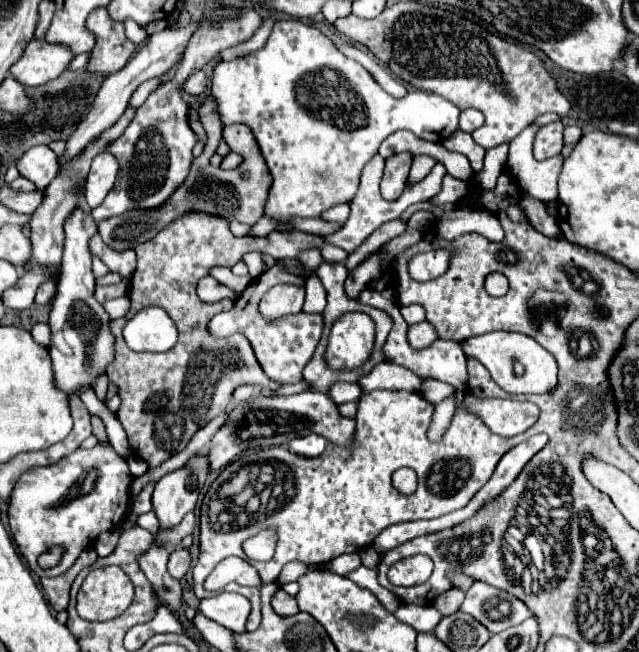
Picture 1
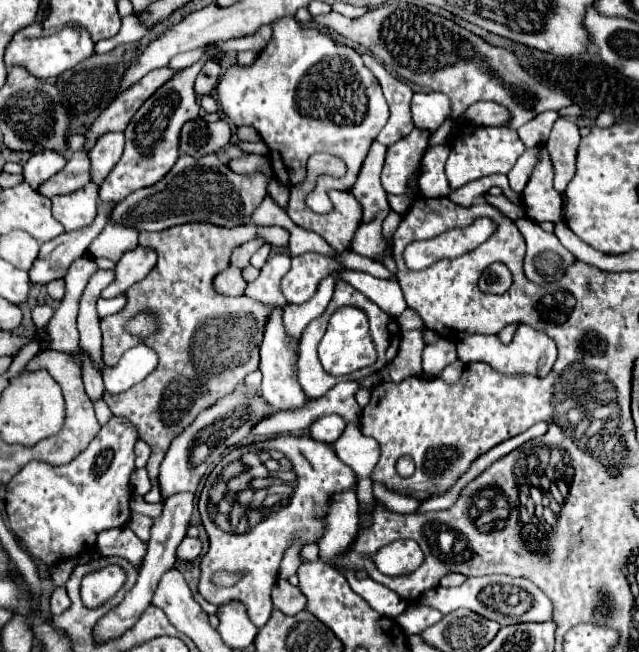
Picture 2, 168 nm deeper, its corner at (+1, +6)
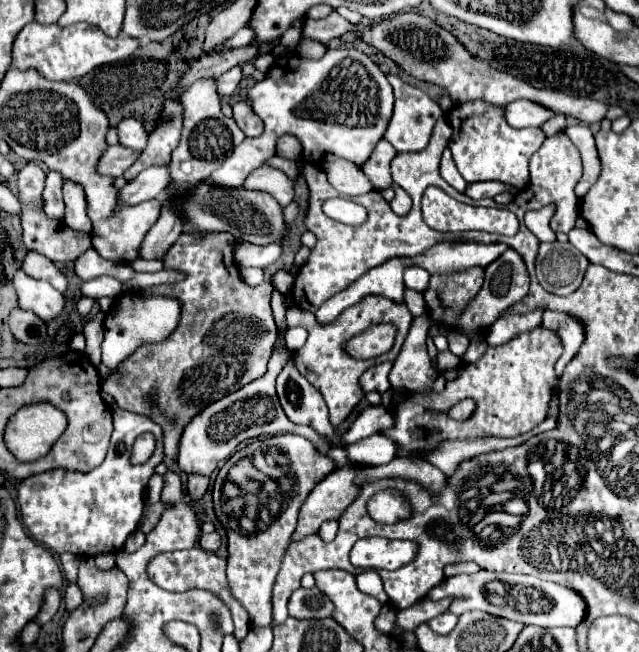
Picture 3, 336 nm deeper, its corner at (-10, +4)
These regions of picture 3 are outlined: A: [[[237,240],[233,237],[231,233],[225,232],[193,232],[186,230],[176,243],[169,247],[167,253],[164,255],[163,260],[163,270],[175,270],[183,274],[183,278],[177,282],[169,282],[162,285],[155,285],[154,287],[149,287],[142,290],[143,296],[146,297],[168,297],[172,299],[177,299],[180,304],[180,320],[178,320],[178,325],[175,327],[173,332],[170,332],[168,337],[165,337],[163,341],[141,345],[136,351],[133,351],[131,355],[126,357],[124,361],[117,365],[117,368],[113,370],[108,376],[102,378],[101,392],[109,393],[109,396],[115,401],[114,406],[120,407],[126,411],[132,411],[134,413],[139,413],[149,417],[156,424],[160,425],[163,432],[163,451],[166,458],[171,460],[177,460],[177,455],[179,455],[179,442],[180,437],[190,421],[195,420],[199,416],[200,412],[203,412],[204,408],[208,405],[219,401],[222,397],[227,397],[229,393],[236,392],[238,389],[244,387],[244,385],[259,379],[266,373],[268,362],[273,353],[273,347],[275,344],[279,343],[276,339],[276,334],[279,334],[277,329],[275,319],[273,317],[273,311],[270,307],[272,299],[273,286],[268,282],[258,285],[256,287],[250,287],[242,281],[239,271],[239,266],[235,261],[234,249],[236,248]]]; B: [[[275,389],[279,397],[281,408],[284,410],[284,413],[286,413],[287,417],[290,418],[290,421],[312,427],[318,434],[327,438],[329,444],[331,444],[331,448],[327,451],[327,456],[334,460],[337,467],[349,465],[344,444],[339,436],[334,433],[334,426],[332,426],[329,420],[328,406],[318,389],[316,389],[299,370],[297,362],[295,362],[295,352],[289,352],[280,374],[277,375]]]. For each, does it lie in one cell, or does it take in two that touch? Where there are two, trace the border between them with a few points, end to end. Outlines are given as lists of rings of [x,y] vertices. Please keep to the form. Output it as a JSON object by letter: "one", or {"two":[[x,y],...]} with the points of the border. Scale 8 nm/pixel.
{"A":"one","B":"one"}

